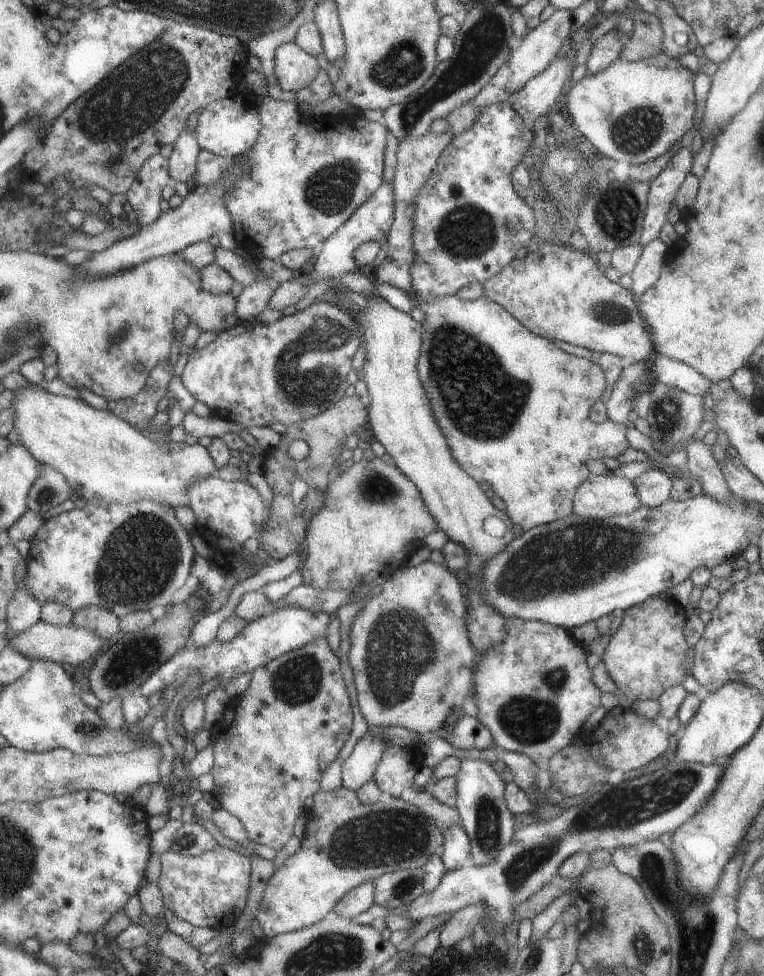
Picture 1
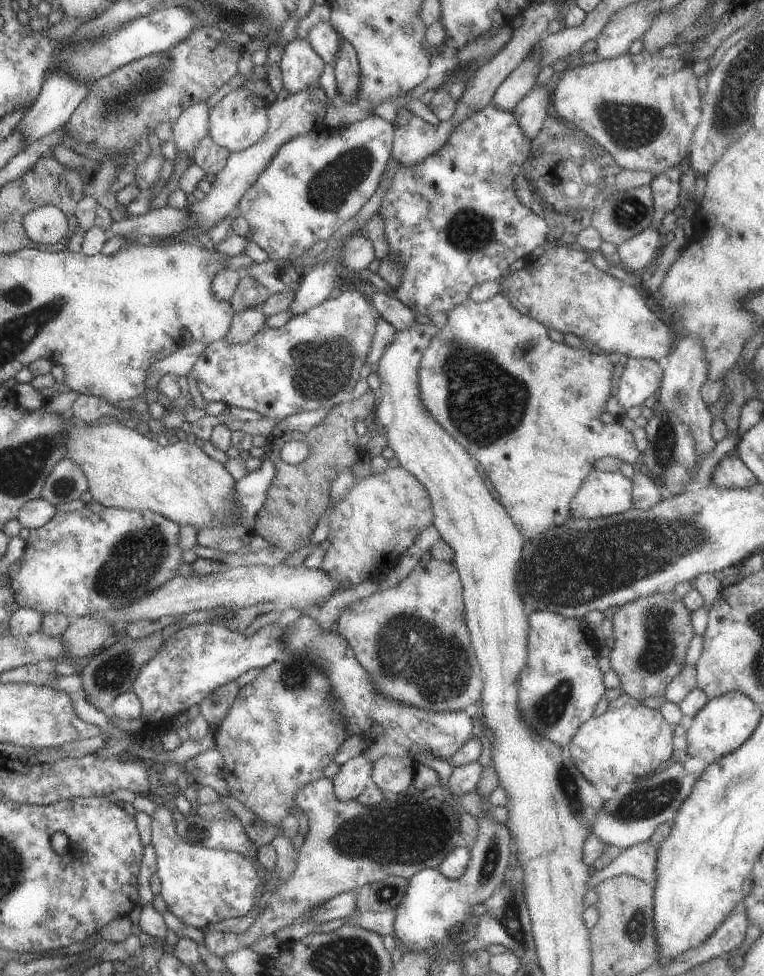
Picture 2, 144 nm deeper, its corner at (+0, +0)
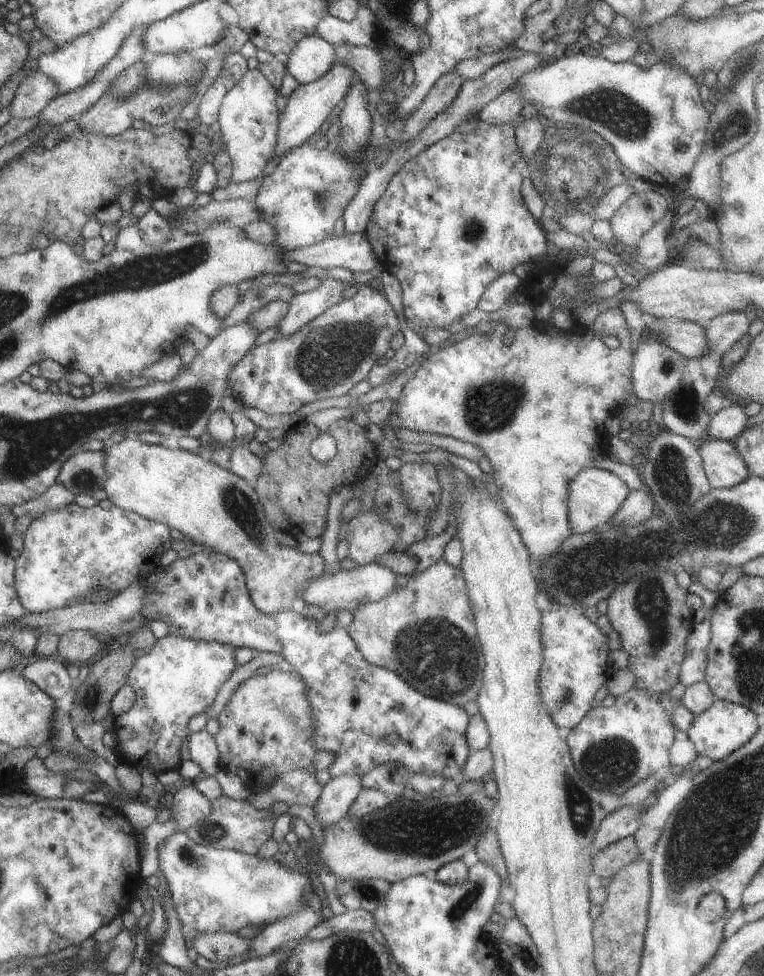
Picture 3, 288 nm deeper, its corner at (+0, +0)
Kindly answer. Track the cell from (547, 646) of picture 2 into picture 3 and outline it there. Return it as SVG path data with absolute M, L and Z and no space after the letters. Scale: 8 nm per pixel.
M547 604L541 610L541 668L537 674L539 698L559 730L569 732L579 724L591 710L591 702L601 684L611 676L607 660L611 652L607 650L607 636L603 636L593 622L587 620L581 608L563 608L557 604Z

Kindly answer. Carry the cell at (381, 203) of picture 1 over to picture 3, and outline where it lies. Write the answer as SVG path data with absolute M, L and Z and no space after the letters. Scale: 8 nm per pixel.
M319 280L319 284L313 290L293 296L289 300L287 314L279 322L277 336L287 338L287 336L295 334L299 328L307 326L307 322L317 318L323 310L341 302L341 292L345 286L347 284L343 284L339 280Z

